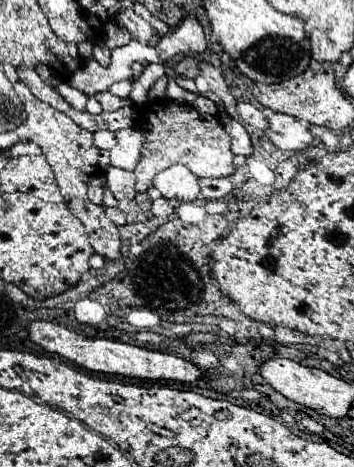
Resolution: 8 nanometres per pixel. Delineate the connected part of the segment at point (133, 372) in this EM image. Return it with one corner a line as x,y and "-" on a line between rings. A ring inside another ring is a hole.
32,321
28,325
28,333
30,333
30,339
34,343
38,343
44,351
56,353
56,355
60,355
88,371
96,371
96,373
114,373
114,375
136,377
136,379
168,379
168,381
182,381
182,383
198,381
204,375
204,371
200,367
196,367
194,363
190,363
182,357
142,349
142,347
120,343
120,341
82,337
82,335
66,329
64,325
56,325
56,323
48,323
48,321

